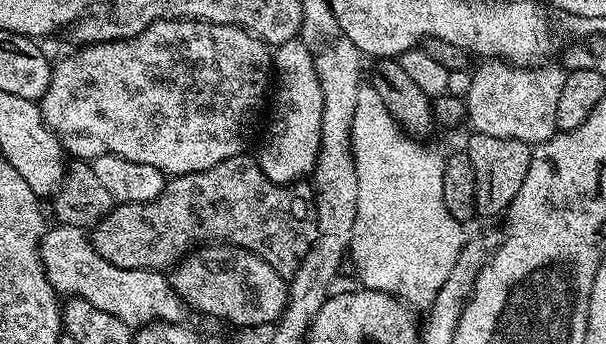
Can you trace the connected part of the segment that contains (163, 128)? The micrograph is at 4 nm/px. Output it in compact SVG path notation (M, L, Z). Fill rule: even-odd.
M163 18L150 28L138 32L133 38L119 38L116 42L96 42L92 46L80 46L77 54L58 61L52 67L50 84L46 92L38 99L41 116L45 124L56 134L65 151L73 159L91 160L98 156L113 154L122 156L126 160L134 160L138 164L151 164L158 168L165 176L177 174L193 174L202 172L206 168L214 168L214 164L222 164L222 160L230 160L230 156L238 156L249 149L248 141L252 138L252 129L260 118L260 109L265 109L264 93L270 90L270 75L273 73L273 51L267 42L256 38L237 26L230 24L210 24L209 22L196 22L193 18Z

